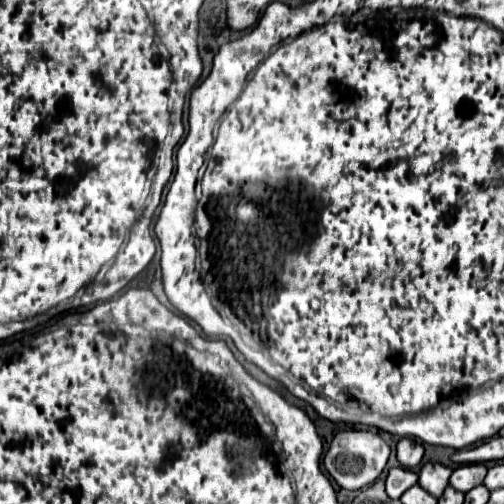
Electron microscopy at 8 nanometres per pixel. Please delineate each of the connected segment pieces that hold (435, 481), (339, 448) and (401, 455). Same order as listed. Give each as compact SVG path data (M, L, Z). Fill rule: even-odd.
M428 462L428 464L424 464L420 468L420 474L418 474L420 480L418 480L418 484L424 490L428 490L432 496L440 498L442 492L444 492L444 488L448 486L450 474L452 474L452 468L444 466L444 464L432 464L432 462Z
M346 430L346 432L338 432L332 438L328 452L324 454L324 468L342 488L360 490L364 486L370 486L382 474L388 456L390 456L390 448L378 434L370 430Z
M402 438L396 446L398 450L398 462L406 468L416 468L422 462L424 456L424 448L420 442L412 440L412 438Z

